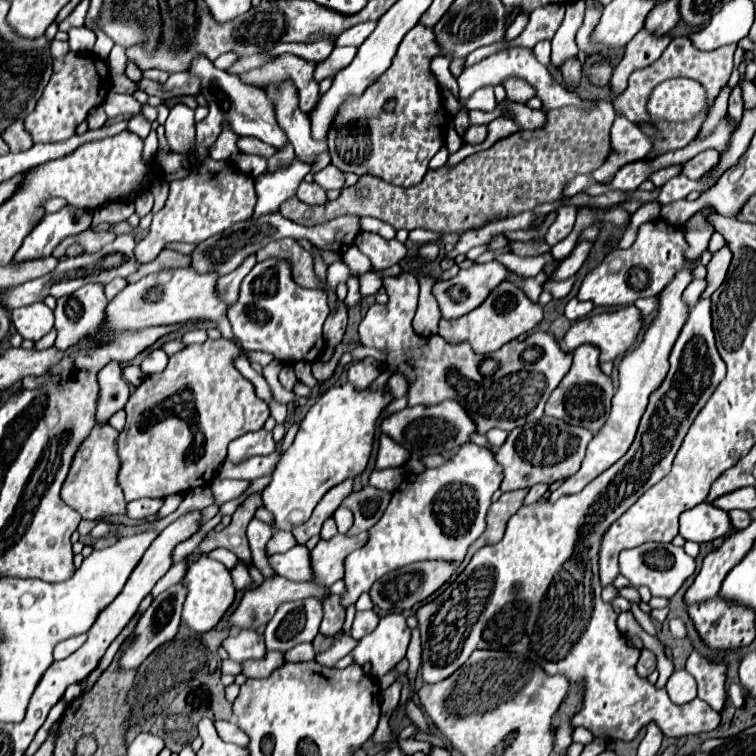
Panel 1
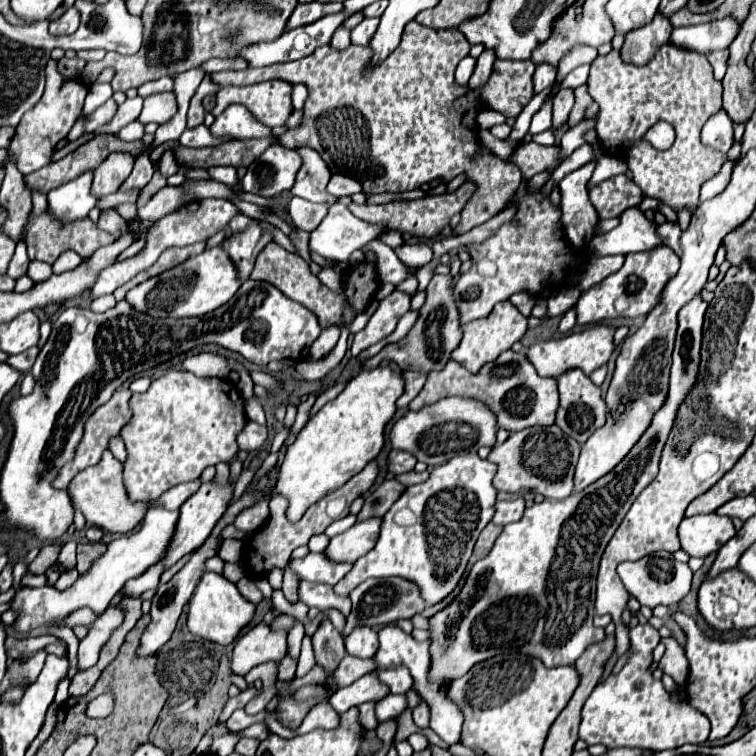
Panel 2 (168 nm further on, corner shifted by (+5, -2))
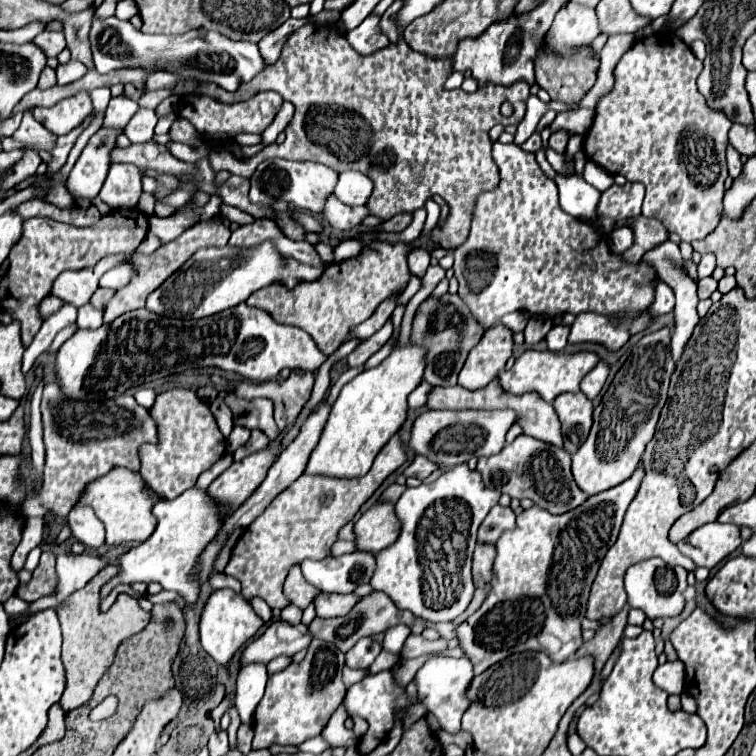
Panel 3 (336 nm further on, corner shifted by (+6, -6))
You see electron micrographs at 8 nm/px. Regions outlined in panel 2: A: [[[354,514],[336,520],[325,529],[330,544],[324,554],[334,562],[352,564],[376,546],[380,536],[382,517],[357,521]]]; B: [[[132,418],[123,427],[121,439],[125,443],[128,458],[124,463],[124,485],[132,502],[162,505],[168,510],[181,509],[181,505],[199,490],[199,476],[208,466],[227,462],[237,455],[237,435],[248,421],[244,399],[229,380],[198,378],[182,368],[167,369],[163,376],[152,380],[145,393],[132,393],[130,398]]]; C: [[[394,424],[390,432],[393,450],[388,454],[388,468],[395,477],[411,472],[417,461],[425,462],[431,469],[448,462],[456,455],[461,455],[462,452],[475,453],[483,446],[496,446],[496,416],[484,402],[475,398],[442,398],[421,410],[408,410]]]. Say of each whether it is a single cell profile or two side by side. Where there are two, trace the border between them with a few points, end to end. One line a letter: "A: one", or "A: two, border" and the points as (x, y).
A: two, border (357, 521), (345, 531), (329, 538)
B: two, border (198, 478), (173, 485), (153, 503)
C: two, border (393, 449), (410, 451), (418, 460)

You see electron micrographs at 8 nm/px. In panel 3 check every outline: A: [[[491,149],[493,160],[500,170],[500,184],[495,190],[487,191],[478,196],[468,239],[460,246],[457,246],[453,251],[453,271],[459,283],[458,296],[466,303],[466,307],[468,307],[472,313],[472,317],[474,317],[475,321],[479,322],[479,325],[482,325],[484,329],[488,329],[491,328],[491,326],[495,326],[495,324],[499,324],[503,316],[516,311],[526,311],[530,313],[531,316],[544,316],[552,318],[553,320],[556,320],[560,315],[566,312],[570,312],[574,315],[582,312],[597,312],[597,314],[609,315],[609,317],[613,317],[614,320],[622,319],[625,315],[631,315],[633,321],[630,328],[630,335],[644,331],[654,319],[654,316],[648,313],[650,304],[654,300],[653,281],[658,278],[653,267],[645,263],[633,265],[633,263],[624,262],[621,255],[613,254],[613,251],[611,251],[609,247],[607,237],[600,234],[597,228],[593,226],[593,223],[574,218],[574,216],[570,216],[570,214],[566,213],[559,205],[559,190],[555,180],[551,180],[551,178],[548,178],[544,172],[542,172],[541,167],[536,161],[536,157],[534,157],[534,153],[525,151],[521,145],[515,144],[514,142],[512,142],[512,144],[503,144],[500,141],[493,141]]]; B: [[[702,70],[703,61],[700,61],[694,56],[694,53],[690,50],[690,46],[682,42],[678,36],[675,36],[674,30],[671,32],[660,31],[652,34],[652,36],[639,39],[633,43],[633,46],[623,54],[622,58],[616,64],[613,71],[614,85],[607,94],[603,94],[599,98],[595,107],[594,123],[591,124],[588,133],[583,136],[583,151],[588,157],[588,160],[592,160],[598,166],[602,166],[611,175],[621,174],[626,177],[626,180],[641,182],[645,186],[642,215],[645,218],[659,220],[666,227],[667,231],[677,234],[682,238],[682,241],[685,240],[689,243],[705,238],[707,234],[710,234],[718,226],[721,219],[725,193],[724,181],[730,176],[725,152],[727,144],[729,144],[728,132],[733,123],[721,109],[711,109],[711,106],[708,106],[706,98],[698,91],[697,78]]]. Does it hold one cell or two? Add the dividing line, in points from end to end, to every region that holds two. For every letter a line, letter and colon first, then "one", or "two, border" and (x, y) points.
A: one
B: one

